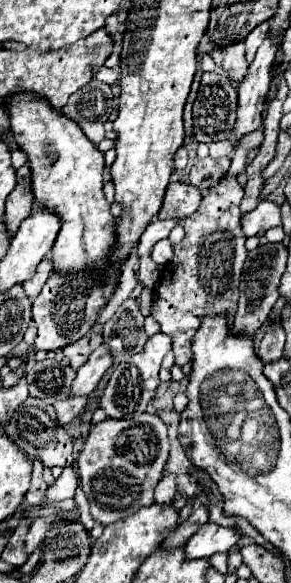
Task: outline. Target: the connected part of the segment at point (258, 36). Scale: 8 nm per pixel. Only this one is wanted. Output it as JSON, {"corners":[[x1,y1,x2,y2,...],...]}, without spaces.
{"corners":[[263,22,263,24,259,24,247,38,245,38,245,46,247,46,247,54,245,54,245,58,247,58,247,62,251,64,253,62,253,58,255,58,255,52,257,52,257,48,261,46,261,42,267,38,267,34,269,34,269,22]]}

